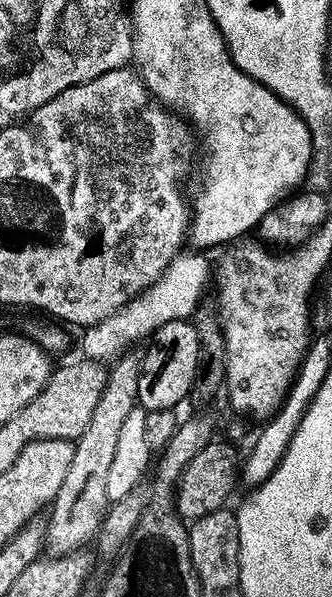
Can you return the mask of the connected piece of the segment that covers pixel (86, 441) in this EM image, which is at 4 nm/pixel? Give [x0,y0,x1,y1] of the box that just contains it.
[46,354,140,553]

